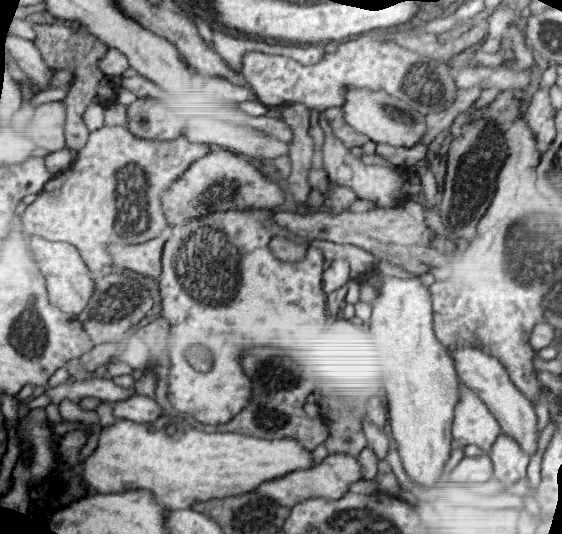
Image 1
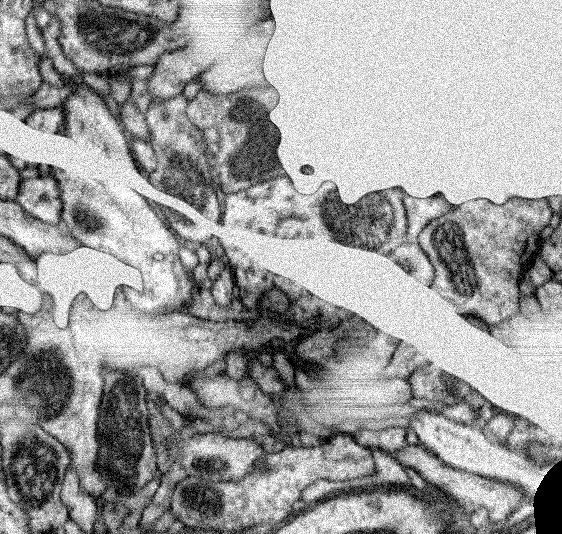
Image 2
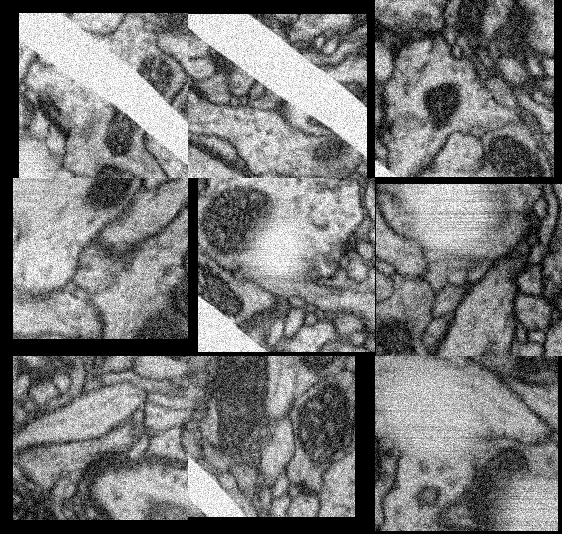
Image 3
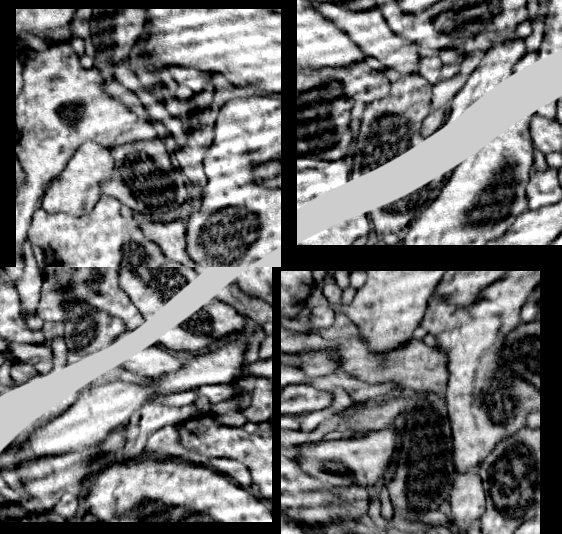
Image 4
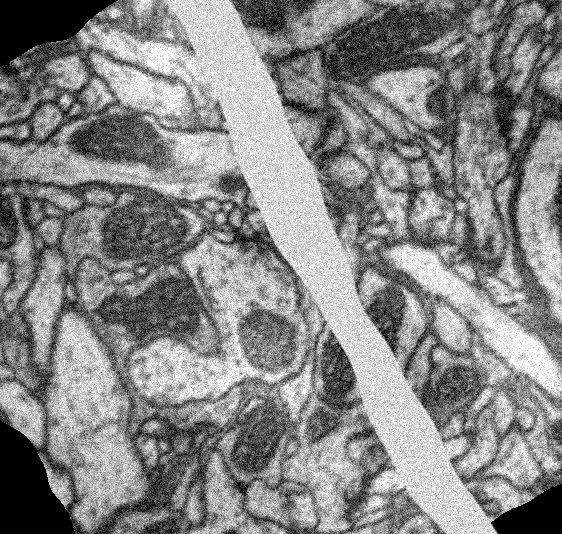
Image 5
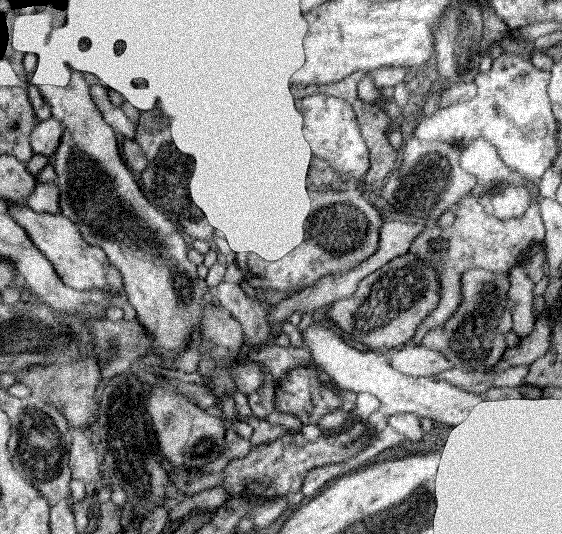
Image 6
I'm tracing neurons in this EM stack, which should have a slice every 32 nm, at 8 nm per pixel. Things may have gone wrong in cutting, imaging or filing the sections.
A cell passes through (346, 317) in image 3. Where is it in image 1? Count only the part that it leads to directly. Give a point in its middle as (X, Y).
(337, 199)

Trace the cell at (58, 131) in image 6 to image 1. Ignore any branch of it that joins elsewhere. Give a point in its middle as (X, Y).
(471, 470)

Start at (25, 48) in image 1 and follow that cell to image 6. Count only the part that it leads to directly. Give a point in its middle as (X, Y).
(560, 368)

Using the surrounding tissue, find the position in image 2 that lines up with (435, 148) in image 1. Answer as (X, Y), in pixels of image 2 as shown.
(169, 445)

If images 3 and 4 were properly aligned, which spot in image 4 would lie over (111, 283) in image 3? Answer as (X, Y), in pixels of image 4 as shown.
(454, 329)

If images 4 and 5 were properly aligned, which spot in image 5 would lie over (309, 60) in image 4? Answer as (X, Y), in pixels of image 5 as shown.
(98, 342)

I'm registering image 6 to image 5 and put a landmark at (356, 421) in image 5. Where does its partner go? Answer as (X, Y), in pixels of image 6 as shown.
(452, 289)

